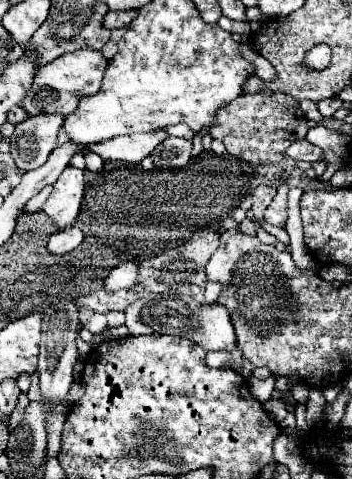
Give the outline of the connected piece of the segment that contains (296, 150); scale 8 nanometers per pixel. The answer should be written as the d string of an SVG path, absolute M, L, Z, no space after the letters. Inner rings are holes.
M296 140L288 146L286 150L286 156L292 158L292 160L304 160L304 162L314 162L314 160L320 160L324 158L322 156L322 150L314 144L310 144L308 140Z

